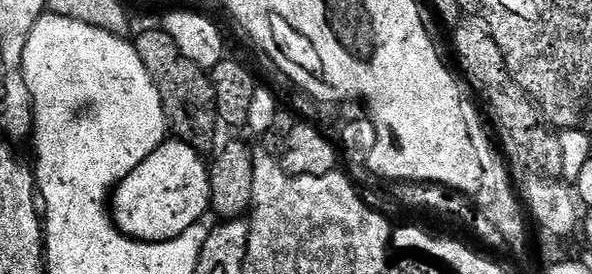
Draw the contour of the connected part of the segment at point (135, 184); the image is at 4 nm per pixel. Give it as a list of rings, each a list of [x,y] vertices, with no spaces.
[[[166,139],[150,155],[146,155],[146,159],[142,159],[142,163],[138,163],[138,167],[134,167],[134,171],[130,171],[130,175],[126,175],[111,194],[110,212],[116,228],[136,241],[169,241],[182,235],[182,231],[201,224],[212,200],[208,165],[200,157],[203,156],[197,149],[175,139]]]

